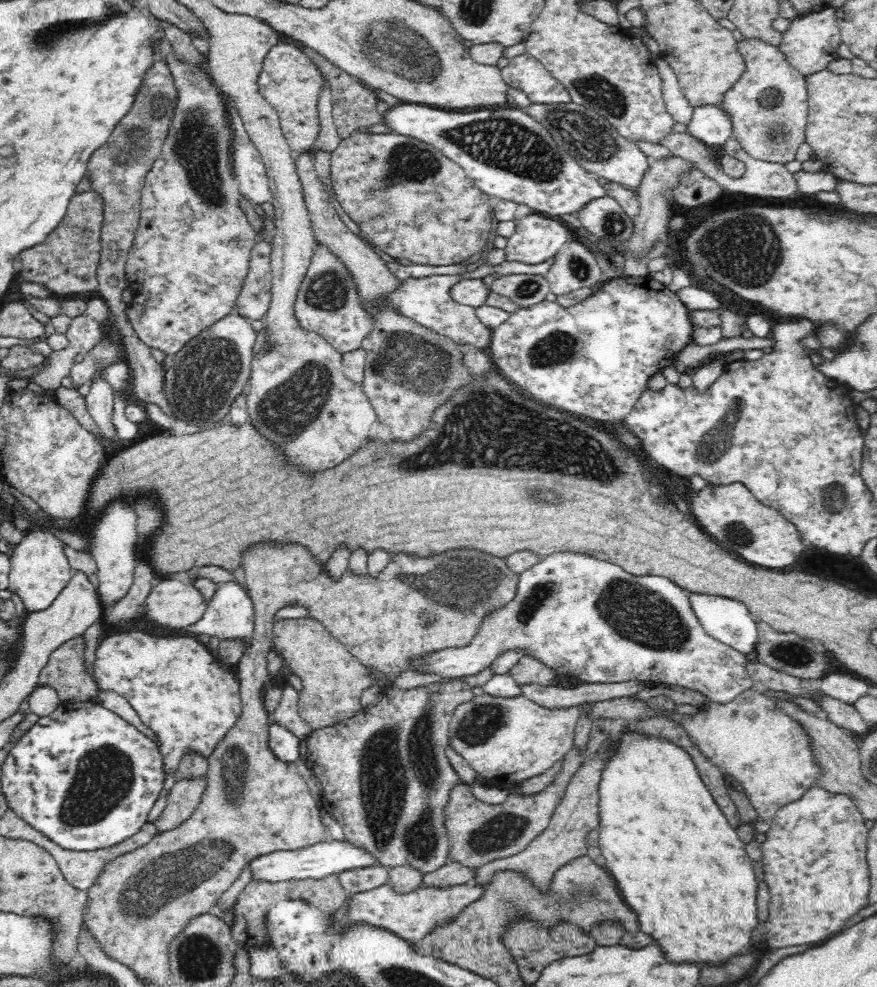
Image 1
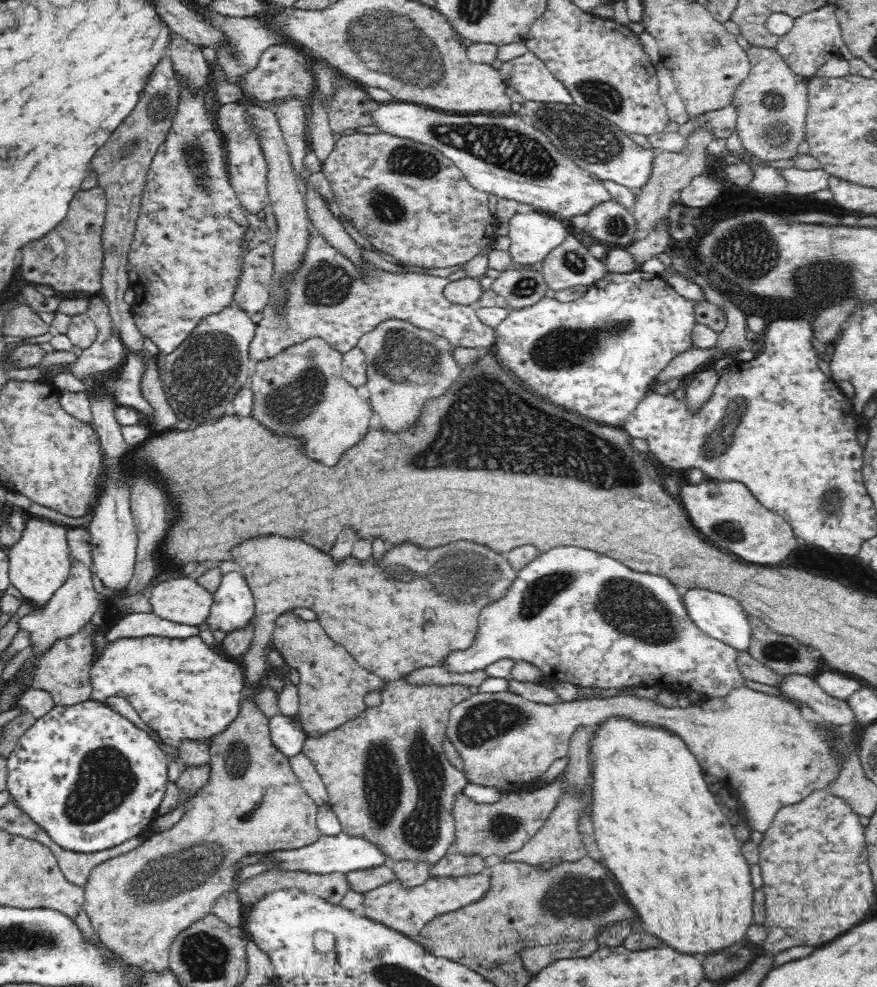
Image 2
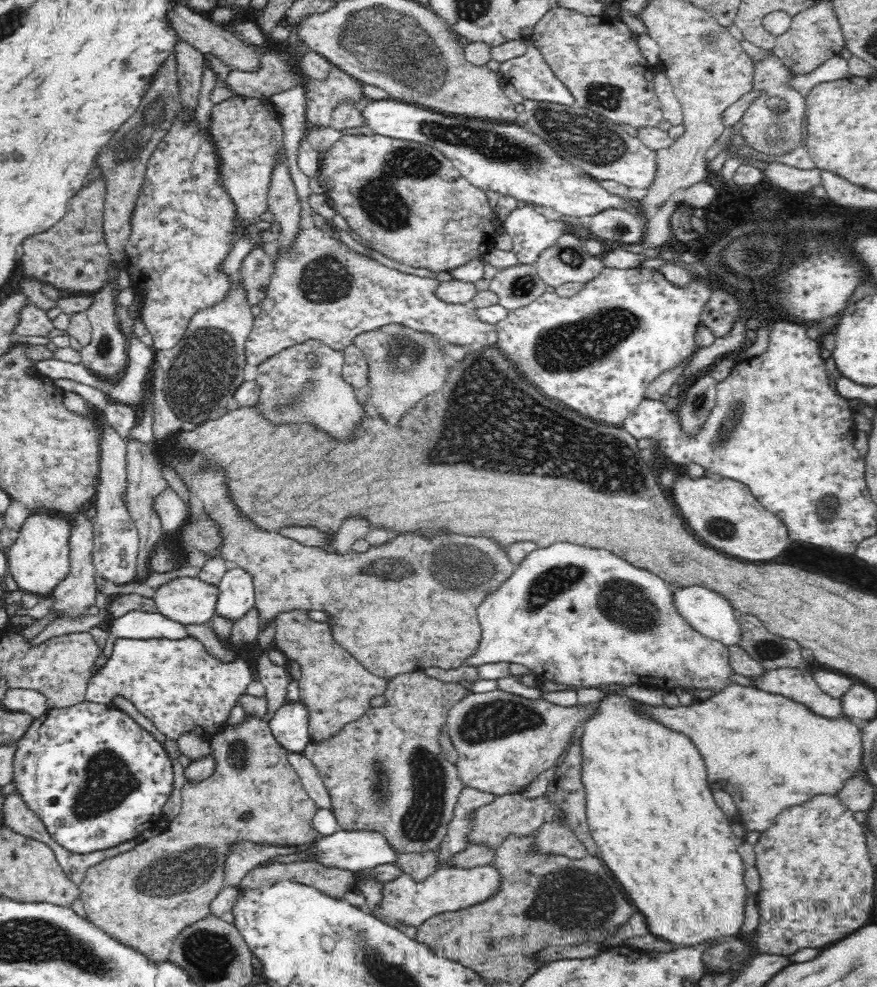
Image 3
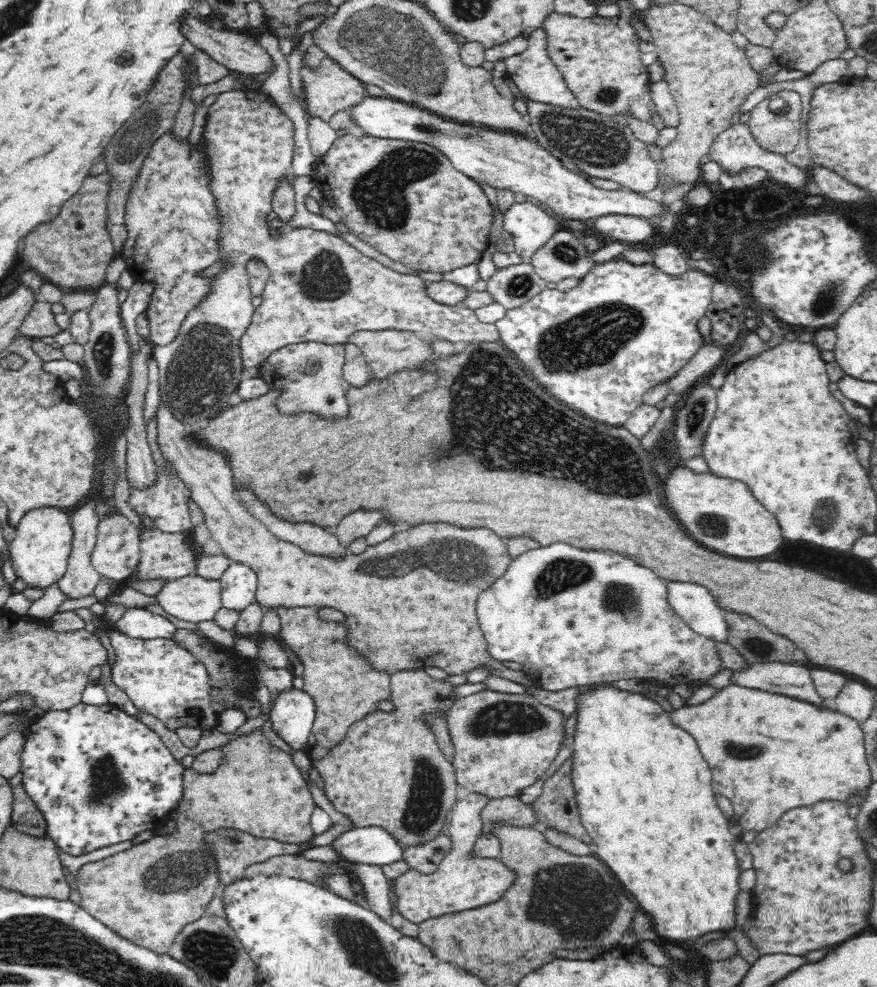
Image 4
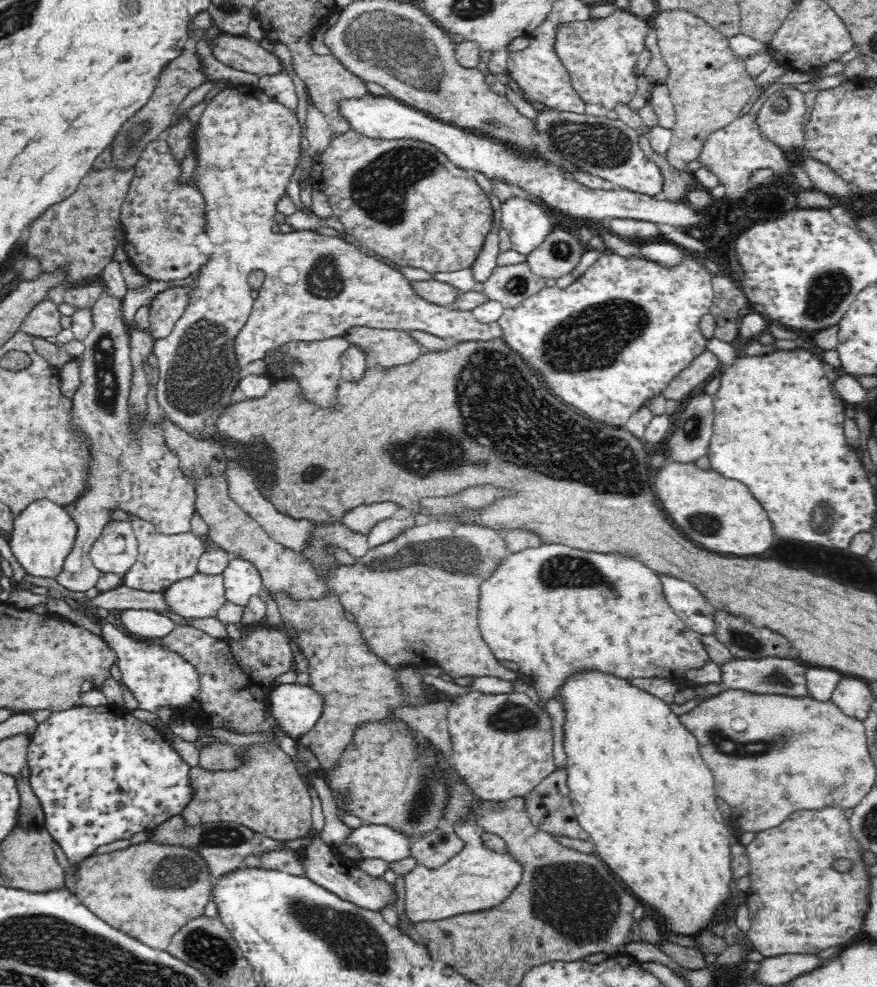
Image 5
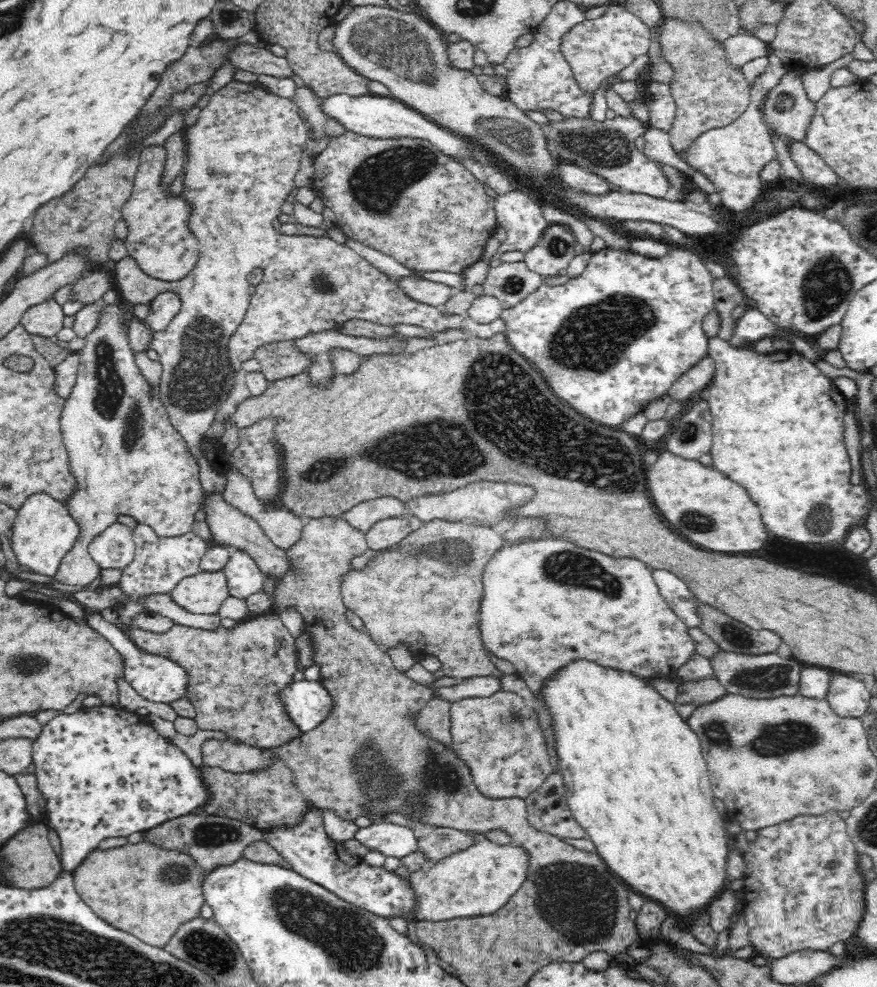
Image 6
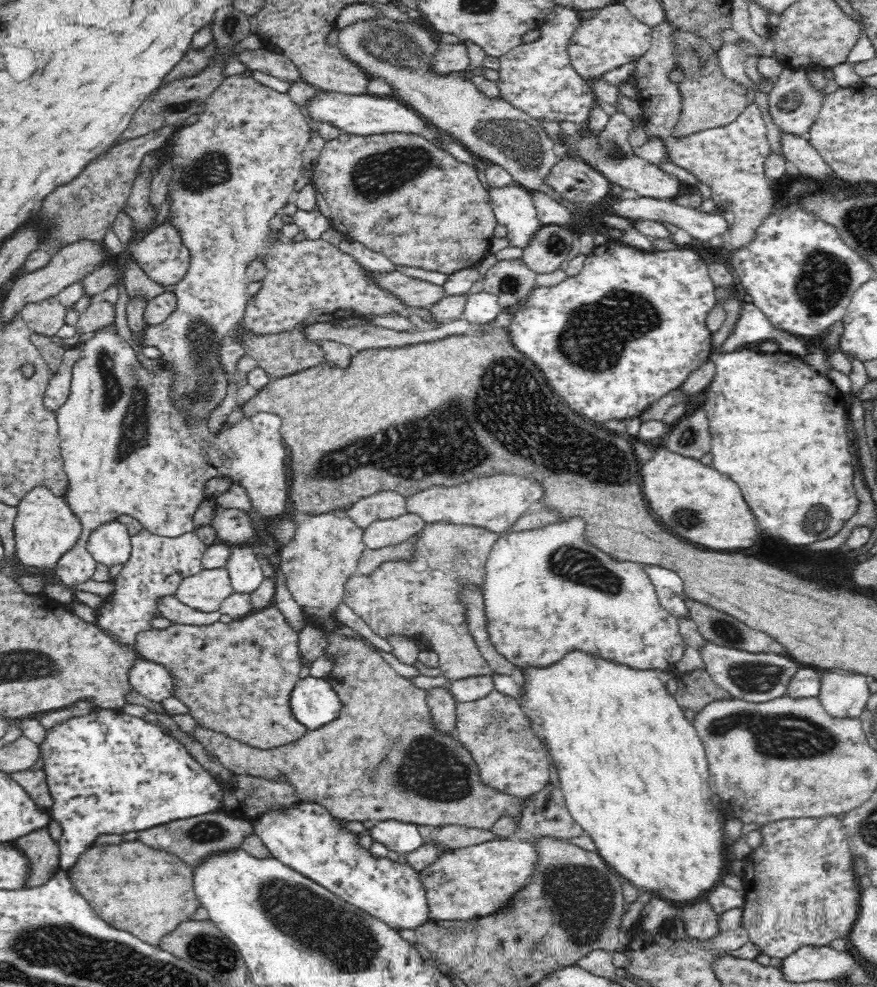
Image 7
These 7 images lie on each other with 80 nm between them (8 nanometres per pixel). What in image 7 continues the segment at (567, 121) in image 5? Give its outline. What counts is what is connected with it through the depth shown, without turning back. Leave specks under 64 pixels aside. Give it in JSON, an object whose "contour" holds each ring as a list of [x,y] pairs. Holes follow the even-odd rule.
{"contour":[[[616,111],[614,114],[610,114],[609,122],[598,136],[590,133],[586,137],[581,137],[581,140],[576,143],[567,136],[564,151],[568,151],[573,158],[588,162],[594,169],[600,171],[611,184],[632,190],[640,197],[668,199],[680,196],[682,184],[676,175],[662,170],[660,164],[655,165],[647,160],[634,157],[633,148],[630,147],[627,140],[630,128],[632,128],[632,120],[622,112]]]}

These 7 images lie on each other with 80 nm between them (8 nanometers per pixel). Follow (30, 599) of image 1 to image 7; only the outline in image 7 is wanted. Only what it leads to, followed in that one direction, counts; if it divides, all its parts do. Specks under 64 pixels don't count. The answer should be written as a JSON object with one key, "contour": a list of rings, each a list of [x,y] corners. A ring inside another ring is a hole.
{"contour":[[[35,486],[15,506],[15,554],[23,566],[35,566],[41,572],[54,572],[58,559],[71,549],[81,536],[82,521],[72,511],[65,497],[54,493],[50,487]]]}

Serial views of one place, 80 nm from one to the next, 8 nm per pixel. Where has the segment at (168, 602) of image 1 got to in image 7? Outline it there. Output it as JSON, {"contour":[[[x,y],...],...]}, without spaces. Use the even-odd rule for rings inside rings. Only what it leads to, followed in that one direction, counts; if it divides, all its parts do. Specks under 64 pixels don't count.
{"contour":[[[228,567],[202,569],[198,574],[182,580],[175,598],[200,612],[219,611],[224,599],[235,594]]]}

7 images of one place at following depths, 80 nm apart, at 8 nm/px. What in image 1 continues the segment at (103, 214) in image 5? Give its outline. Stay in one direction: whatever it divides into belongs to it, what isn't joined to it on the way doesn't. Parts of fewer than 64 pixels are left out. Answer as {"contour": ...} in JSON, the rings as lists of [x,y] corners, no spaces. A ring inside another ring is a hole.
{"contour":[[[91,190],[74,195],[62,222],[41,243],[20,253],[20,279],[43,284],[58,294],[96,291],[103,214],[104,198],[98,192]]]}

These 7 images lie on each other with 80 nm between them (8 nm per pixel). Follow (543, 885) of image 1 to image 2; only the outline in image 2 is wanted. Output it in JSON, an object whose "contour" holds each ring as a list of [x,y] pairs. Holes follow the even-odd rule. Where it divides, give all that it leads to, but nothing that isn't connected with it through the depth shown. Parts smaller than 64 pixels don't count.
{"contour":[[[581,794],[562,795],[555,809],[549,814],[544,826],[522,847],[512,853],[512,858],[534,863],[534,865],[548,866],[550,863],[558,861],[577,861],[587,855],[586,847],[581,841],[581,835],[577,831],[577,818],[581,813],[581,808],[588,806]]]}

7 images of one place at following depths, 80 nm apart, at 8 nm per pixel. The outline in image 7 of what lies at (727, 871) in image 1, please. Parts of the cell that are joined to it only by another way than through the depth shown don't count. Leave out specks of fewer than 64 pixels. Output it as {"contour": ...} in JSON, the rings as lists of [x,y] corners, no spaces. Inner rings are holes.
{"contour":[[[570,649],[564,656],[548,666],[526,666],[517,671],[522,679],[521,695],[518,699],[522,712],[526,715],[534,739],[543,746],[552,766],[558,770],[559,789],[563,792],[565,803],[572,818],[580,824],[585,833],[595,842],[597,852],[612,870],[638,886],[641,891],[647,890],[655,896],[668,899],[674,903],[690,903],[692,900],[706,896],[706,892],[719,884],[719,878],[728,871],[729,863],[723,858],[723,839],[720,809],[714,807],[709,784],[707,758],[700,738],[693,723],[683,715],[684,711],[675,696],[670,694],[668,682],[676,673],[669,673],[661,668],[637,670],[627,664],[619,664],[608,658],[596,656],[594,652],[582,649]]]}

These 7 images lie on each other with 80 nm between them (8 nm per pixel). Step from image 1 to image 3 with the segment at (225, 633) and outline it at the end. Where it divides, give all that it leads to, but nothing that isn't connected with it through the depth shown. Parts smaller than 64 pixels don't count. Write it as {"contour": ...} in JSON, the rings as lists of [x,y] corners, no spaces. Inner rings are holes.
{"contour":[[[240,567],[227,570],[217,584],[219,598],[217,614],[240,620],[250,608],[255,607],[254,577]],[[132,610],[132,612],[114,619],[113,622],[112,628],[108,631],[109,635],[104,648],[106,658],[110,658],[112,655],[113,641],[116,638],[181,640],[189,636],[185,626],[169,620],[160,613],[152,614],[152,612]]]}

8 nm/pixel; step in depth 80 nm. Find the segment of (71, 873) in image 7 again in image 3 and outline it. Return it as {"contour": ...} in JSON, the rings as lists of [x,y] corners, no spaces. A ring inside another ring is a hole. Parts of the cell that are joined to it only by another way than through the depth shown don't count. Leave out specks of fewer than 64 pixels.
{"contour":[[[245,716],[245,720],[236,724],[236,726],[226,726],[224,730],[213,736],[211,742],[209,742],[211,751],[216,759],[216,768],[214,774],[211,774],[208,778],[200,781],[188,781],[184,782],[180,794],[182,794],[182,805],[179,814],[170,822],[168,830],[155,831],[152,837],[137,843],[134,848],[127,850],[125,853],[117,854],[112,858],[103,860],[102,862],[93,864],[88,867],[84,878],[77,884],[79,890],[79,896],[83,902],[85,910],[85,916],[94,921],[98,927],[102,927],[106,933],[112,935],[112,937],[126,943],[138,951],[144,951],[150,959],[156,959],[156,961],[168,960],[169,954],[174,942],[174,939],[180,934],[189,924],[198,922],[201,918],[210,914],[210,903],[216,895],[226,887],[224,882],[224,855],[227,846],[236,839],[248,839],[256,843],[276,843],[278,845],[301,845],[310,843],[319,836],[319,832],[313,827],[312,819],[314,813],[317,811],[317,804],[310,798],[310,795],[304,789],[302,785],[302,779],[298,777],[296,769],[292,766],[292,763],[288,761],[286,749],[278,743],[278,740],[271,733],[269,723],[257,716]]]}

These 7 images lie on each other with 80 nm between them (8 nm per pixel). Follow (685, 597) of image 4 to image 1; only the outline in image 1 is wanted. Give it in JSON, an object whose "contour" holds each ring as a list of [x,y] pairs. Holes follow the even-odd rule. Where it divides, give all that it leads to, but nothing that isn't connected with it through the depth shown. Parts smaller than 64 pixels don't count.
{"contour":[[[700,591],[688,592],[692,613],[698,619],[702,629],[711,637],[735,648],[742,655],[753,651],[758,639],[756,619],[738,599],[725,598],[722,595],[701,594]]]}

